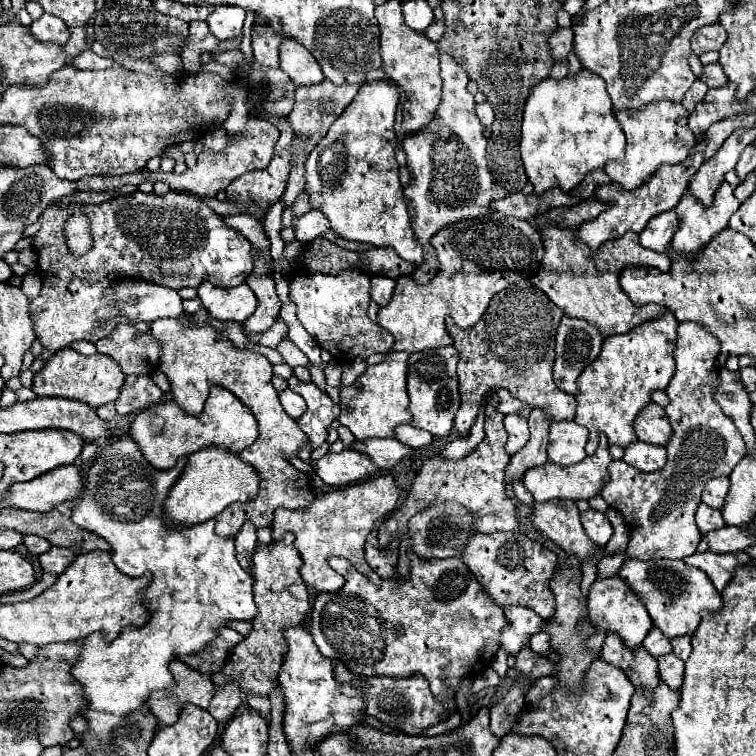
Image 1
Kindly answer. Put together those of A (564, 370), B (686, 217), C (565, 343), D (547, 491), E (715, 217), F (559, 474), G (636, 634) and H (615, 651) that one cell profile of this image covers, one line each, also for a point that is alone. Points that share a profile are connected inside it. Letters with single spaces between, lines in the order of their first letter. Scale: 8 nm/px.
A C
B E
D F
G
H

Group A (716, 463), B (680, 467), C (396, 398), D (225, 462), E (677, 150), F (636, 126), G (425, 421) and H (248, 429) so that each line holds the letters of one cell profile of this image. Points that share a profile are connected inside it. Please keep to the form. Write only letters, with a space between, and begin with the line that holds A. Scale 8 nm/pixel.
A B
C
D
E F
G
H

